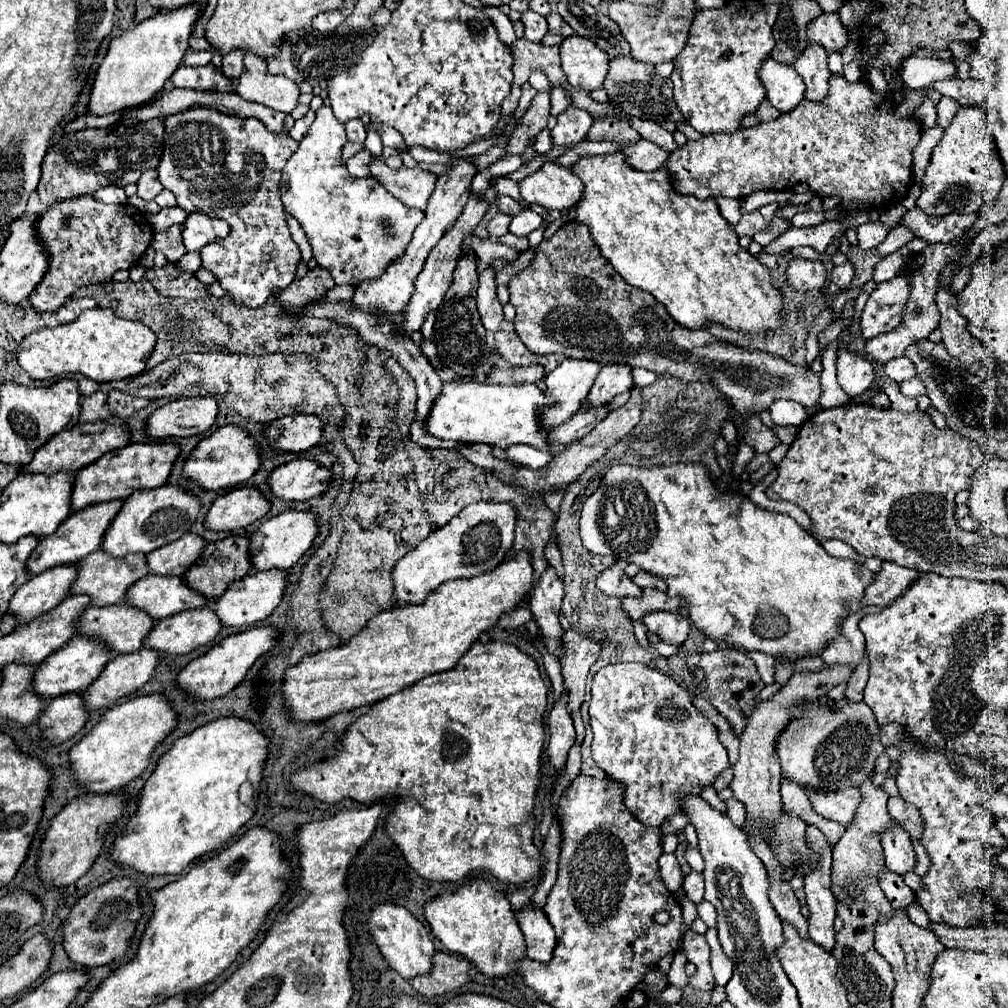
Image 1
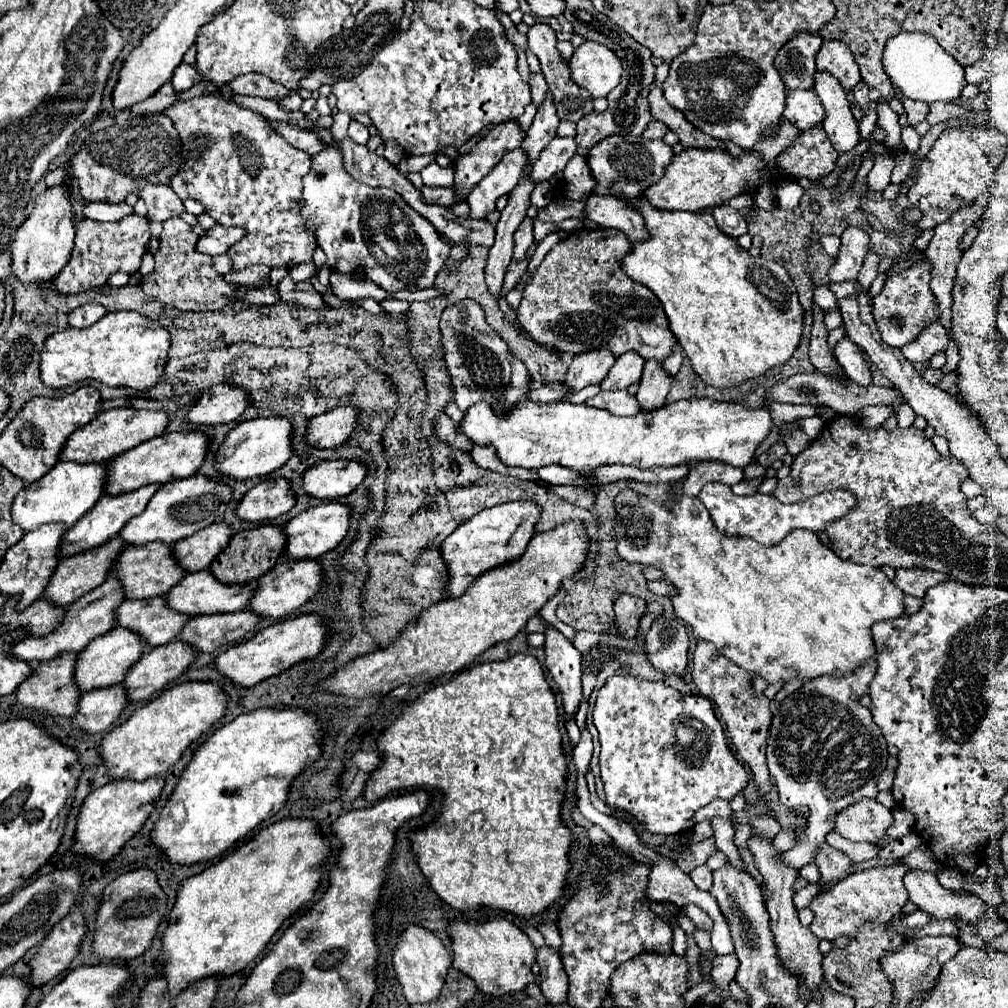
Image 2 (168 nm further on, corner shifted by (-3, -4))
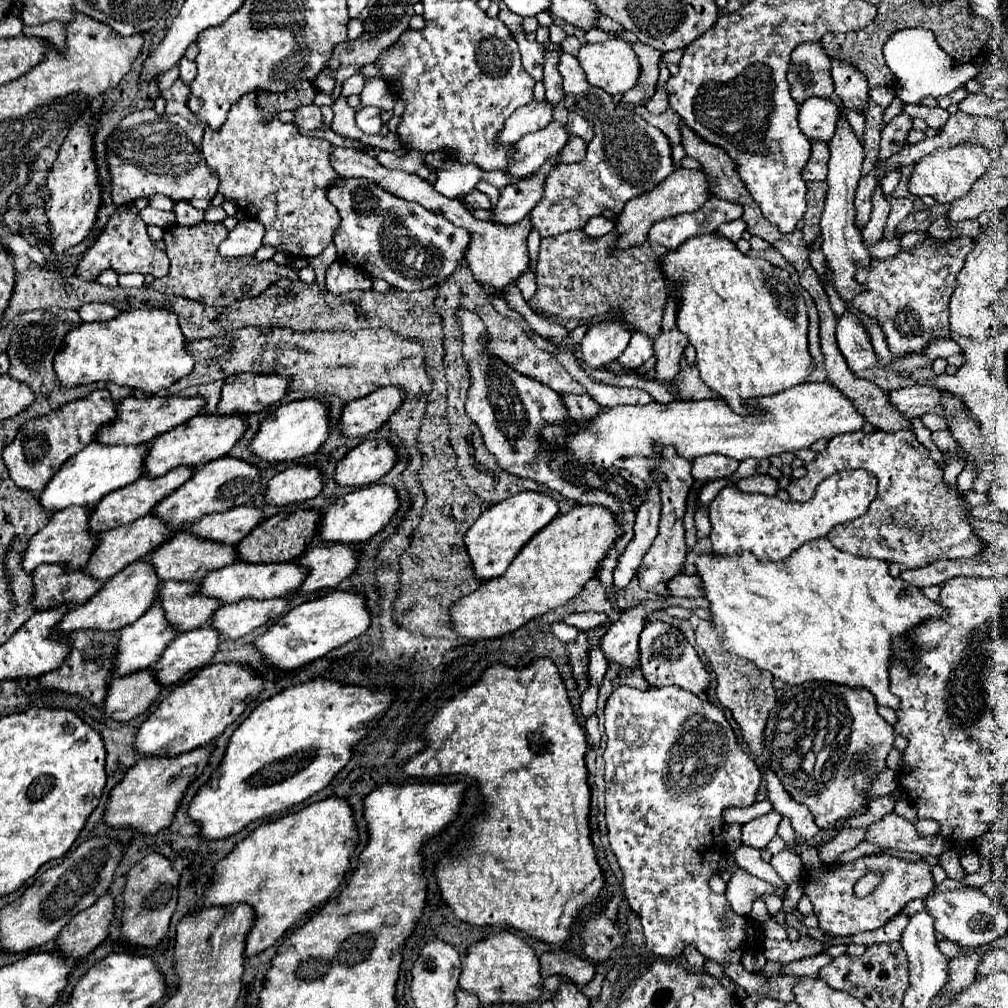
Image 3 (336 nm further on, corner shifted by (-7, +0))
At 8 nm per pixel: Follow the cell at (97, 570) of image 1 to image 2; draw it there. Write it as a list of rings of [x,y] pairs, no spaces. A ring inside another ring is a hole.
[[[157,540],[157,542],[147,542],[141,546],[127,546],[127,550],[123,550],[113,570],[109,572],[109,576],[121,580],[127,600],[135,600],[135,598],[141,600],[141,598],[153,598],[159,594],[161,596],[167,594],[185,576],[185,570],[179,566],[173,546]]]

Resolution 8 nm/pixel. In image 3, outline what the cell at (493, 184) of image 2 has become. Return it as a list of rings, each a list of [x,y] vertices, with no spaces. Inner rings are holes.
[[[551,122],[549,126],[525,134],[519,142],[513,144],[513,154],[509,156],[507,172],[509,176],[527,176],[537,172],[543,162],[561,152],[567,142],[567,132],[559,122]]]

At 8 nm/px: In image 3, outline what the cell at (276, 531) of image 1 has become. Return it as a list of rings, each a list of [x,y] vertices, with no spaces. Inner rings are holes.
[[[371,484],[359,490],[353,490],[341,498],[337,498],[333,504],[325,508],[325,514],[321,514],[321,520],[317,522],[317,538],[323,542],[335,542],[335,544],[353,544],[369,540],[373,534],[377,534],[389,520],[393,518],[395,510],[399,508],[397,494],[389,486]]]

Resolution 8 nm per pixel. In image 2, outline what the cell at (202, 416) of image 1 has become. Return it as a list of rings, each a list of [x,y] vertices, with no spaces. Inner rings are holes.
[[[217,384],[203,392],[203,396],[187,412],[189,422],[197,426],[215,426],[237,422],[249,408],[249,392],[235,384]]]

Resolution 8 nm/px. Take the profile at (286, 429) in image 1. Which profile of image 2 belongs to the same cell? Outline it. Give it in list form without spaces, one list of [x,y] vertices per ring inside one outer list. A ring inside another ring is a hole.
[[[339,406],[311,418],[307,428],[307,442],[317,448],[337,448],[345,444],[351,432],[357,428],[359,414],[361,408],[357,406]]]

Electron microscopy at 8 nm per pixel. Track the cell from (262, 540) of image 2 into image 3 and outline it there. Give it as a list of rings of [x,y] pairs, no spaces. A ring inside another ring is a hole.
[[[297,510],[281,512],[271,518],[265,518],[251,534],[247,534],[237,546],[237,560],[249,564],[269,564],[269,562],[291,562],[301,556],[303,548],[313,540],[315,528],[319,522],[319,512],[315,510]]]

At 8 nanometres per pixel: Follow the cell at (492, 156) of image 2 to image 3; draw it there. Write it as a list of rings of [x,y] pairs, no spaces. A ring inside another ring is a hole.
[[[531,102],[523,108],[517,108],[507,120],[503,130],[497,134],[499,146],[515,144],[519,138],[523,138],[527,132],[537,132],[539,128],[545,128],[553,120],[553,108],[543,102]]]

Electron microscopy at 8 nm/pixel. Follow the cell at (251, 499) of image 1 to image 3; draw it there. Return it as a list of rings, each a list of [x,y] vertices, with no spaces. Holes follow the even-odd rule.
[[[291,466],[267,482],[263,498],[271,506],[287,506],[315,498],[319,492],[321,472],[317,468]]]

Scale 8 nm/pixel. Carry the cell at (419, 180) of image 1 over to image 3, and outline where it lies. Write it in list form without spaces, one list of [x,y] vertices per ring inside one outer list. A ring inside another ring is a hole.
[[[471,190],[467,196],[463,196],[463,200],[465,198],[469,200],[469,206],[473,206],[473,208],[491,208],[489,198],[483,192],[479,192],[479,190]]]

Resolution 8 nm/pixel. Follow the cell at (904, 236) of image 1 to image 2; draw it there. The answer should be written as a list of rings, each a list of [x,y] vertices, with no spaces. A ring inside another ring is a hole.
[[[949,128],[943,130],[935,140],[933,148],[921,162],[915,174],[915,184],[909,188],[907,196],[913,206],[923,210],[923,218],[919,220],[919,230],[935,228],[939,222],[945,222],[957,208],[973,204],[979,194],[983,194],[1005,158],[1005,138],[1001,132],[991,128],[975,128],[961,130]]]

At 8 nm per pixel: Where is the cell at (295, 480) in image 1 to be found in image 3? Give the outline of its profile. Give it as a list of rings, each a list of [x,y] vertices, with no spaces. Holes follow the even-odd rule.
[[[363,440],[337,462],[333,480],[339,486],[361,488],[377,482],[395,464],[395,450],[387,440]]]

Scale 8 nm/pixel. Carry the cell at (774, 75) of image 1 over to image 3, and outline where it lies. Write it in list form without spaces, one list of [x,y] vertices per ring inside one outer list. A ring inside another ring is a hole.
[[[807,98],[799,104],[799,128],[807,138],[829,142],[839,116],[839,106],[829,98]]]

